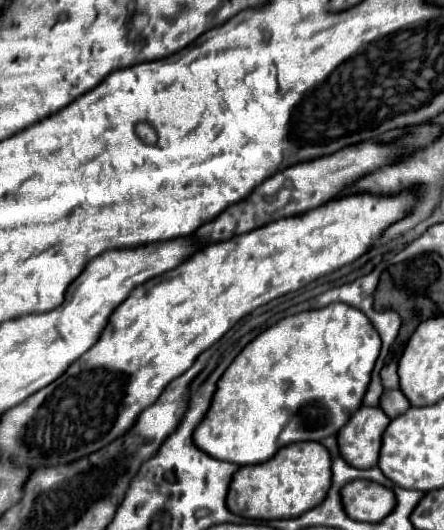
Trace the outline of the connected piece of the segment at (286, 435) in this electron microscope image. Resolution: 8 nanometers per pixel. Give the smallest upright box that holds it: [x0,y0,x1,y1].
[193,304,381,466]

